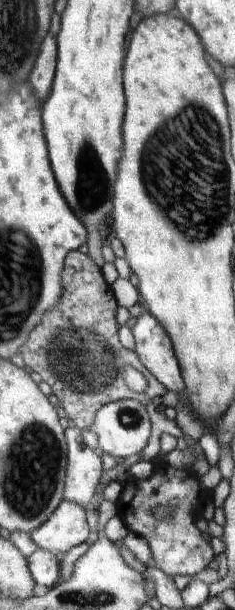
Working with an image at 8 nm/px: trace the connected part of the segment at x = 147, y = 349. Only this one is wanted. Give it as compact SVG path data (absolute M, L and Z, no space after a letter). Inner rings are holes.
M145 310L137 317L131 331L135 339L135 352L144 367L147 367L167 390L178 394L186 392L171 336L159 320Z

